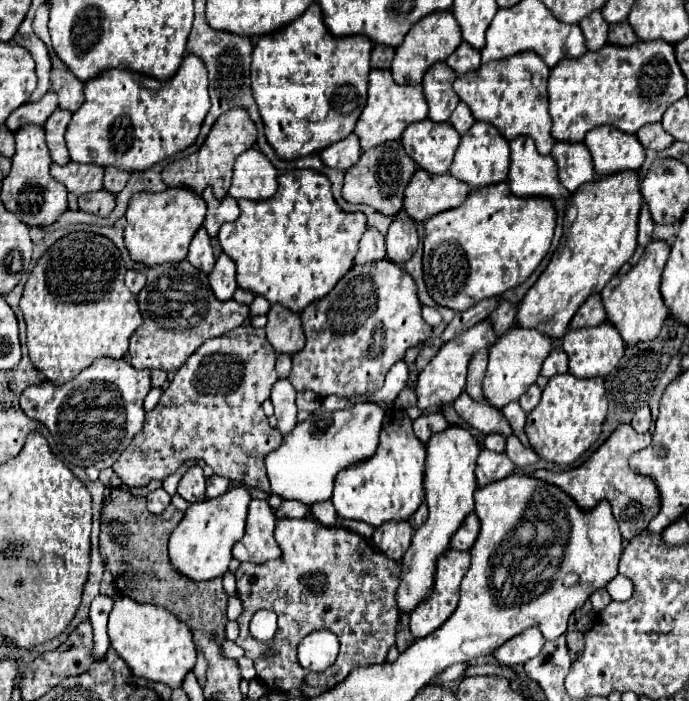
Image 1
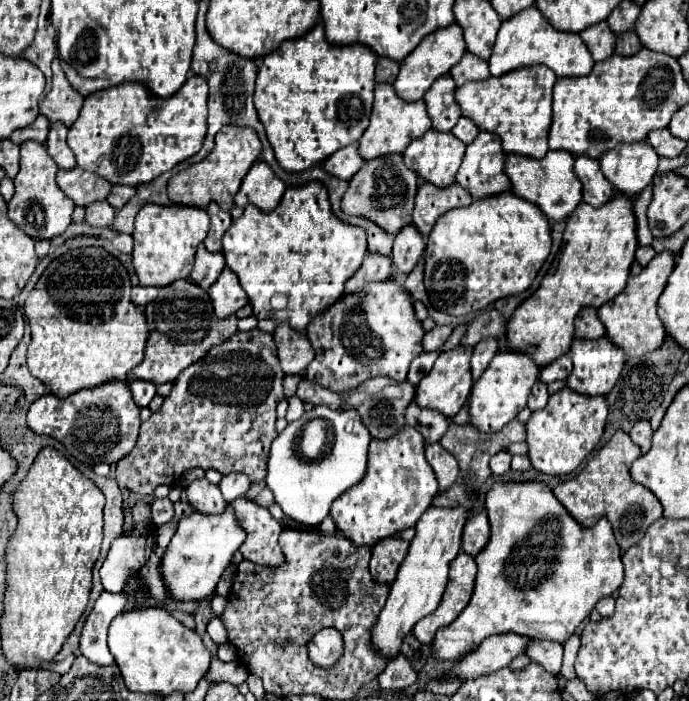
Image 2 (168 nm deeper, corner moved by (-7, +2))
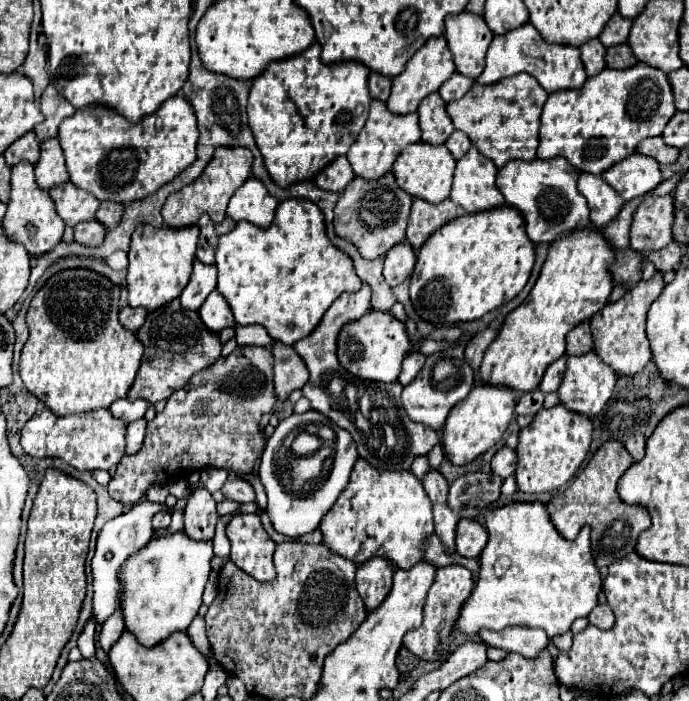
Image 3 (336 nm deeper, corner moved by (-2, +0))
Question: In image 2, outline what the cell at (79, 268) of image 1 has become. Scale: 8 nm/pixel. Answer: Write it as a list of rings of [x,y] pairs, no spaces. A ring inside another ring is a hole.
[[[77,248],[53,260],[25,300],[25,316],[31,326],[27,368],[51,394],[67,398],[83,388],[95,388],[109,380],[127,380],[129,372],[143,360],[149,336],[147,320],[131,298],[131,282],[123,264],[103,248]]]

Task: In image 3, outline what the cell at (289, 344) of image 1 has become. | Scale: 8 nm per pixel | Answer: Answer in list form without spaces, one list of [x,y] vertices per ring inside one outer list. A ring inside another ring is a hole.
[[[274,342],[274,388],[278,398],[288,398],[292,390],[302,388],[308,382],[308,368],[300,354],[282,342]]]

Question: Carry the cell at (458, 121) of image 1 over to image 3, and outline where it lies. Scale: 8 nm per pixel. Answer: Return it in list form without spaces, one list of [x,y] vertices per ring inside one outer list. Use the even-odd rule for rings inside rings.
[[[454,130],[452,134],[450,134],[450,138],[446,140],[446,148],[452,152],[452,156],[458,160],[458,158],[462,158],[466,152],[468,152],[468,148],[472,146],[472,142],[470,142],[470,138],[462,132],[462,130]]]

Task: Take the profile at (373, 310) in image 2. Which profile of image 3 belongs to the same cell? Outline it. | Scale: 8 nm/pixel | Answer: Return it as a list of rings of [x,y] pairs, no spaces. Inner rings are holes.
[[[370,308],[362,318],[352,320],[338,332],[338,362],[350,374],[362,380],[394,382],[402,370],[402,362],[408,356],[412,342],[408,338],[404,322],[394,318],[390,312]]]

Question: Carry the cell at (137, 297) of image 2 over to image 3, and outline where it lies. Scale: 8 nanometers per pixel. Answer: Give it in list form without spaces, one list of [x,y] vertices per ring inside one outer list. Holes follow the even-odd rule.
[[[126,306],[122,312],[120,312],[120,320],[126,328],[130,330],[138,330],[142,324],[144,324],[144,318],[146,318],[146,308],[132,308],[132,306]]]

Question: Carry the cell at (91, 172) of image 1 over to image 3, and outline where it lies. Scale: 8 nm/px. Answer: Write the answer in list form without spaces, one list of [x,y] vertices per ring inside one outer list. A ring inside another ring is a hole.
[[[64,182],[50,188],[50,196],[56,204],[58,216],[68,226],[76,226],[78,222],[92,220],[100,206],[100,200],[96,200],[94,194],[82,188],[76,188],[72,182]]]

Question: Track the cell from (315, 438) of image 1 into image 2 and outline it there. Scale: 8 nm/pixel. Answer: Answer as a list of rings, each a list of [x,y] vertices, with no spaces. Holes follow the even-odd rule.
[[[317,408],[307,412],[297,422],[287,424],[287,428],[275,438],[275,442],[271,444],[271,456],[267,462],[267,478],[265,478],[267,488],[273,492],[273,498],[281,506],[285,516],[305,526],[321,524],[321,520],[329,514],[333,500],[339,498],[351,486],[361,482],[367,470],[367,450],[371,442],[367,428],[361,424],[361,420],[353,410],[335,412],[335,446],[325,458],[305,462],[295,454],[295,440],[301,434],[303,422],[317,418],[315,414]]]

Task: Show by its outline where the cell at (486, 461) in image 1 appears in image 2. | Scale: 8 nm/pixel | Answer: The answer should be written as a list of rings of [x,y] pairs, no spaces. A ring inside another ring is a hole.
[[[503,450],[491,458],[491,470],[495,476],[503,476],[509,468],[511,468],[511,454],[507,450]]]

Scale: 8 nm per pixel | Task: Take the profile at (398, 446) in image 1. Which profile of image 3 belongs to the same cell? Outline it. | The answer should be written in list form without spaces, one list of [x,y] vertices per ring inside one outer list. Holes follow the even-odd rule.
[[[364,458],[354,464],[346,492],[338,496],[334,508],[322,518],[320,530],[324,544],[354,560],[366,562],[372,556],[384,556],[398,568],[410,568],[422,560],[422,540],[434,532],[432,504],[422,482],[410,470],[380,470]]]

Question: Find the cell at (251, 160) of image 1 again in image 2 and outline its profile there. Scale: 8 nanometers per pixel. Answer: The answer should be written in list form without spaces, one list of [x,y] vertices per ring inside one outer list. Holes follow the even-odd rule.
[[[255,162],[235,196],[235,206],[245,208],[253,204],[267,214],[275,210],[275,206],[281,202],[283,192],[285,184],[273,174],[273,170],[265,162]]]

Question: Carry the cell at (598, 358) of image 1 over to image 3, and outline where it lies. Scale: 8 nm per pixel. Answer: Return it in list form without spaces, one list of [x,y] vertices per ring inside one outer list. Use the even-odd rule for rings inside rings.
[[[592,350],[592,352],[586,352],[582,356],[572,356],[568,354],[566,356],[566,372],[564,372],[564,378],[562,378],[562,384],[558,388],[558,396],[560,396],[560,402],[568,408],[568,410],[574,410],[574,412],[580,412],[588,418],[596,416],[604,404],[610,400],[612,392],[614,392],[614,384],[616,384],[616,372],[604,364],[598,354]]]

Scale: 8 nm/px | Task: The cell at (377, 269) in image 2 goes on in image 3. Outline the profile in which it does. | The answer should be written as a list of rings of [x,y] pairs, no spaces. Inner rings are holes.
[[[364,282],[358,292],[344,292],[334,304],[328,308],[326,316],[318,324],[318,328],[302,338],[298,344],[294,344],[294,350],[300,352],[302,360],[306,362],[310,370],[310,380],[302,386],[302,396],[310,400],[312,408],[322,412],[326,418],[330,418],[334,424],[346,428],[354,444],[358,446],[358,454],[366,458],[376,468],[396,468],[396,470],[408,470],[414,456],[428,454],[430,448],[440,440],[438,432],[432,428],[426,428],[424,424],[412,422],[406,412],[402,412],[402,384],[390,382],[370,382],[358,380],[350,376],[350,372],[344,372],[336,358],[336,332],[346,324],[348,320],[356,320],[370,308],[370,296],[372,288]],[[362,394],[362,400],[360,400]],[[354,396],[354,398],[352,398]]]

